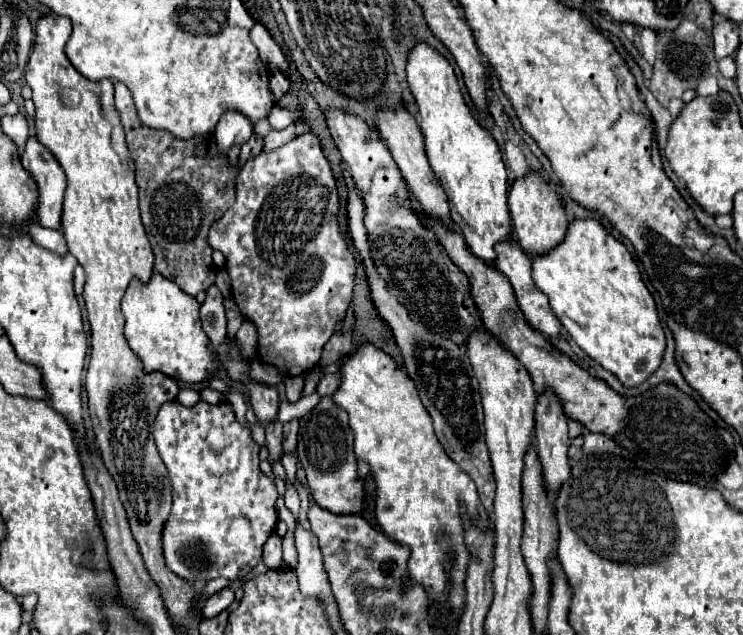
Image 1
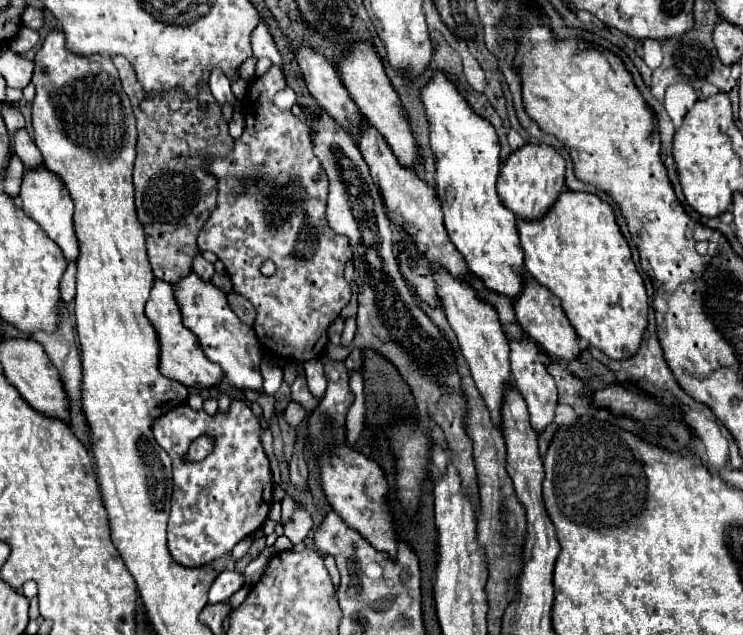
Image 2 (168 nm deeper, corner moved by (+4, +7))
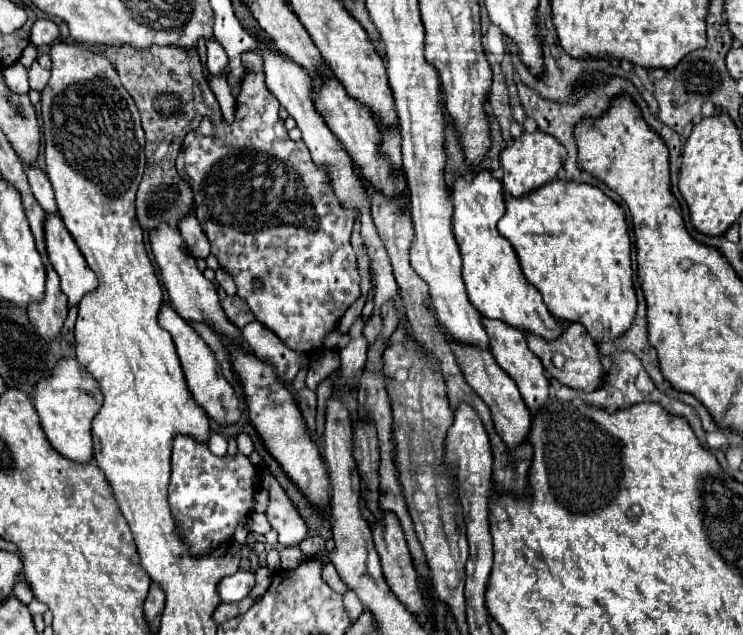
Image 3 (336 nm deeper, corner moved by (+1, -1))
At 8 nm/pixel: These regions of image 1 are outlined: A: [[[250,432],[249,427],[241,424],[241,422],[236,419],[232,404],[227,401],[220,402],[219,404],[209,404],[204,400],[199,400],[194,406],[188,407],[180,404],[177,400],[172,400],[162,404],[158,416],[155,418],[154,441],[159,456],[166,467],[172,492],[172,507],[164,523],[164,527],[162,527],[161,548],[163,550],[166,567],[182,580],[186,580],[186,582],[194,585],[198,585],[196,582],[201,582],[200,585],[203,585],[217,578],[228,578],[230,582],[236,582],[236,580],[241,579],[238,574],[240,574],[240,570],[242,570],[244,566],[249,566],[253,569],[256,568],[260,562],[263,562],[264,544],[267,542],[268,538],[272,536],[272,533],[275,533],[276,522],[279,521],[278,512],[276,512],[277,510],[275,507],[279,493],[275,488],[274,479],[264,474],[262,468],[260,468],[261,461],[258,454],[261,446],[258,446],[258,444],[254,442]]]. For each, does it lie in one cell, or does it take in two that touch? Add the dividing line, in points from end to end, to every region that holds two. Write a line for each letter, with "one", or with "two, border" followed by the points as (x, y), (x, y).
A: one

